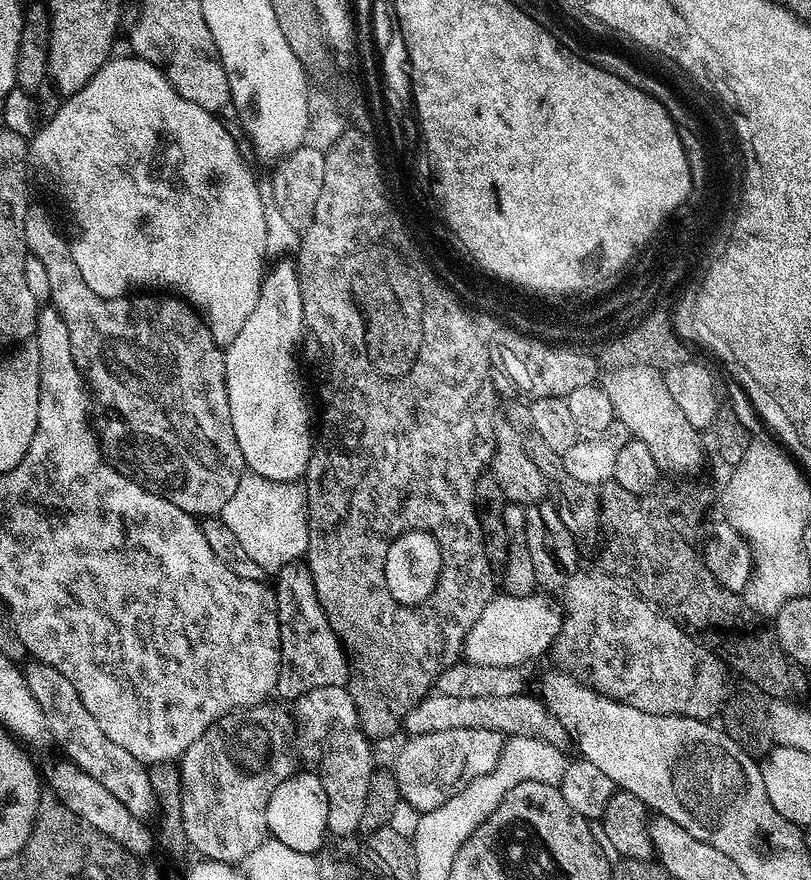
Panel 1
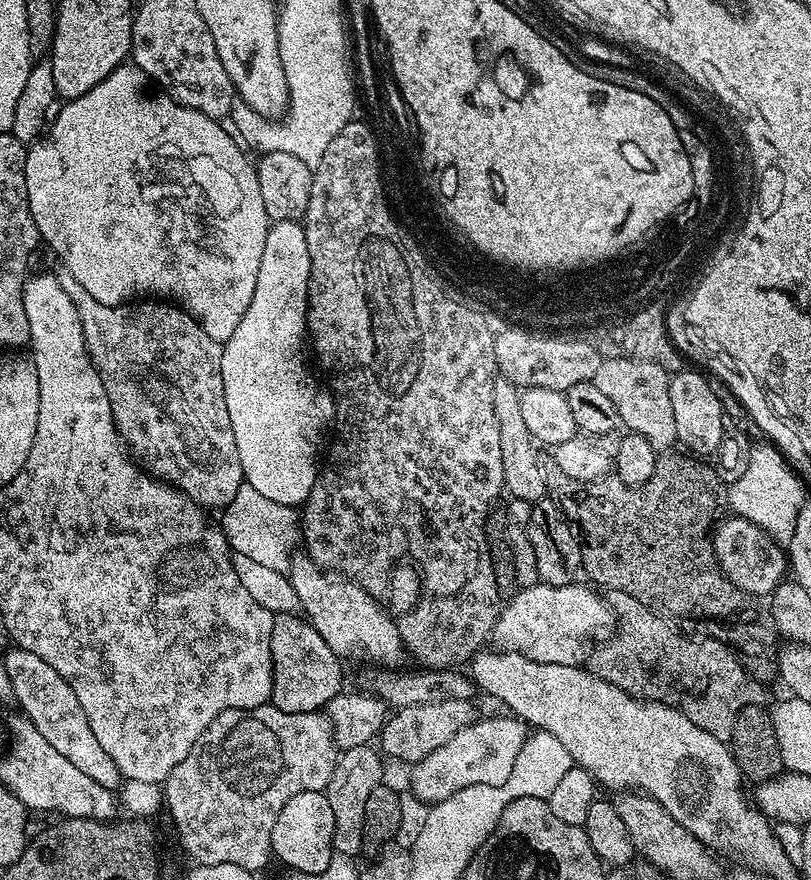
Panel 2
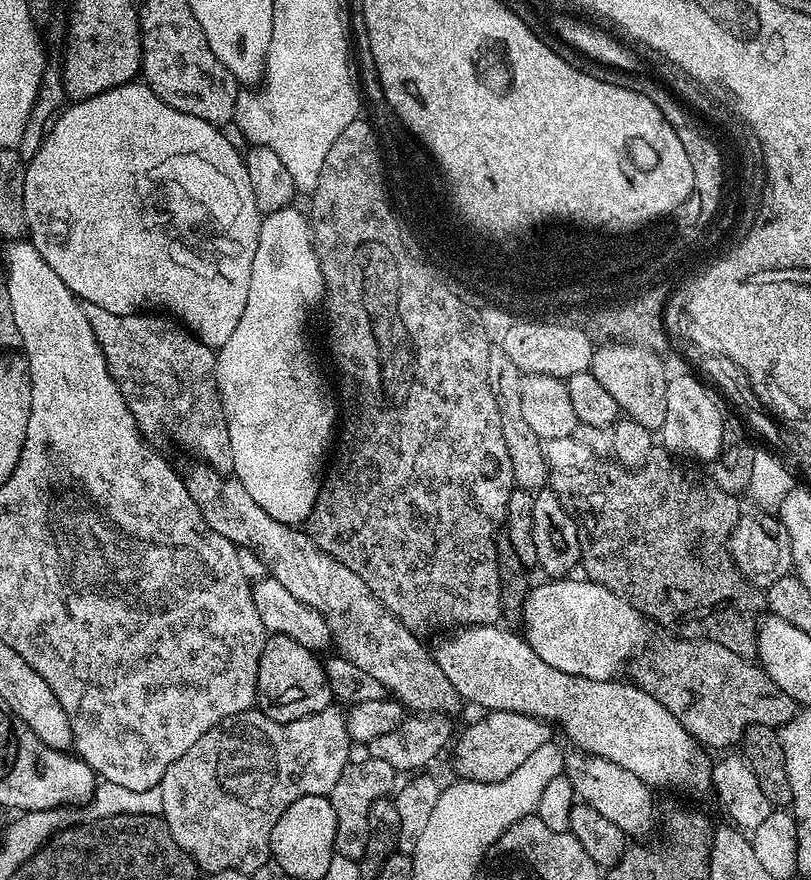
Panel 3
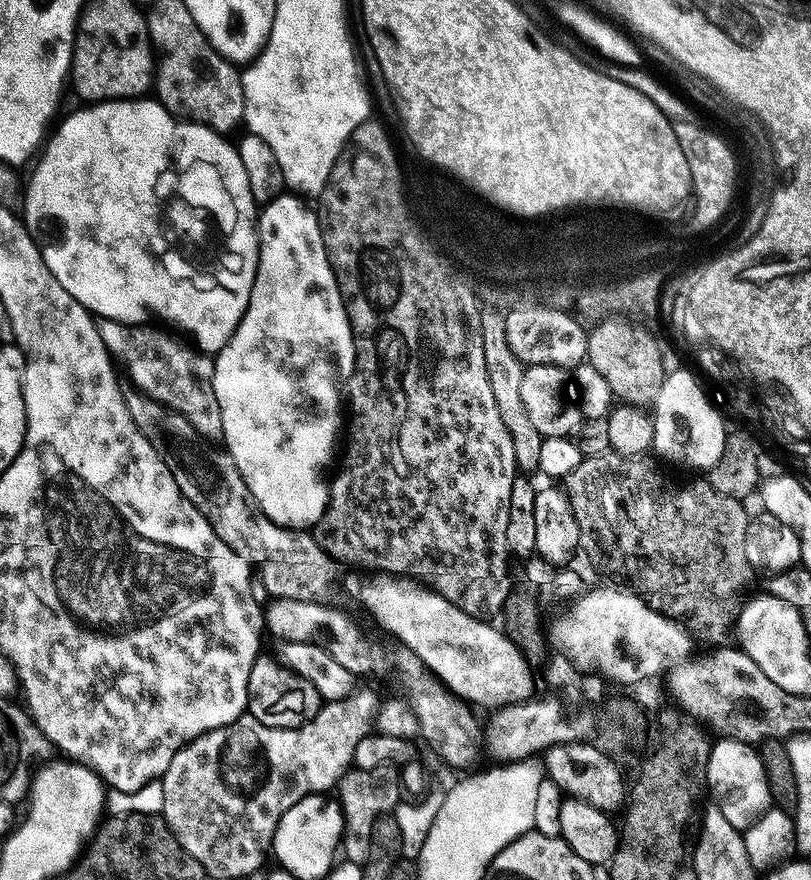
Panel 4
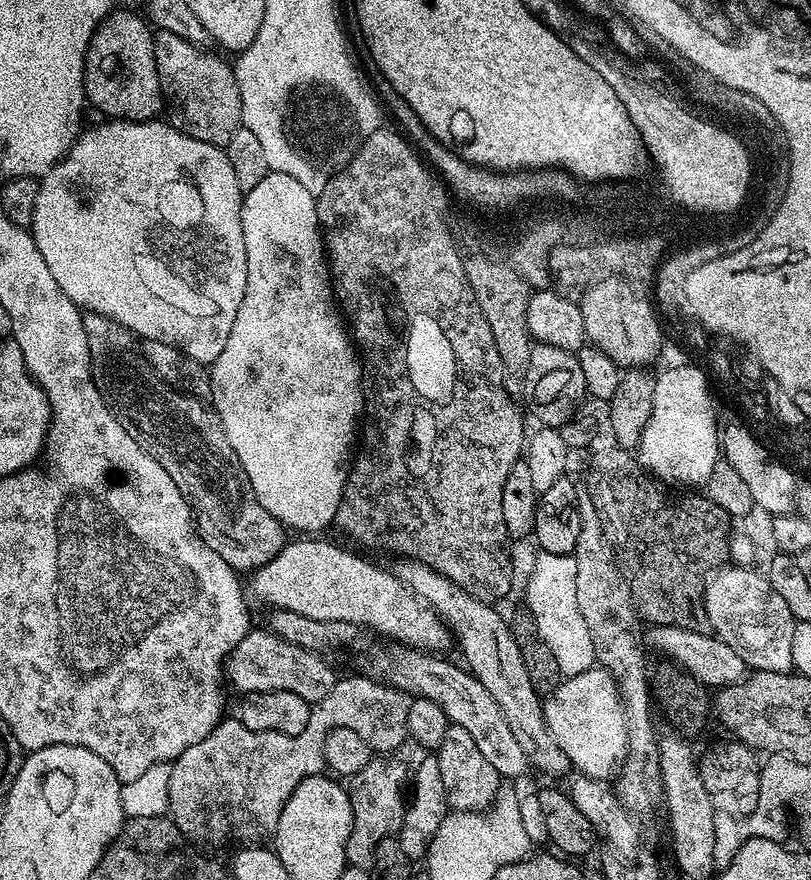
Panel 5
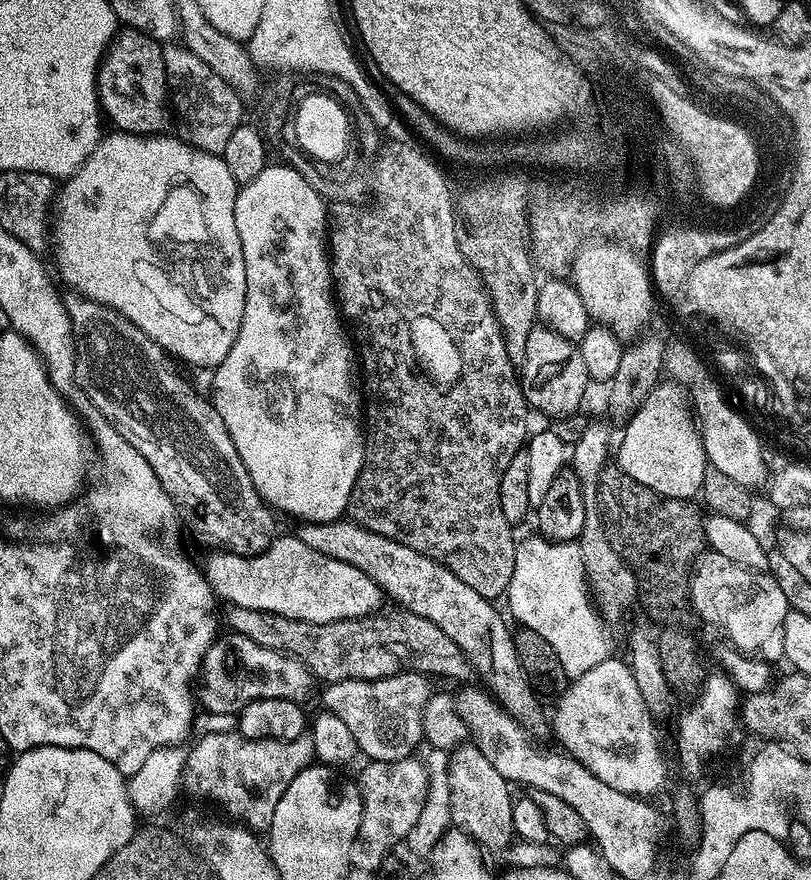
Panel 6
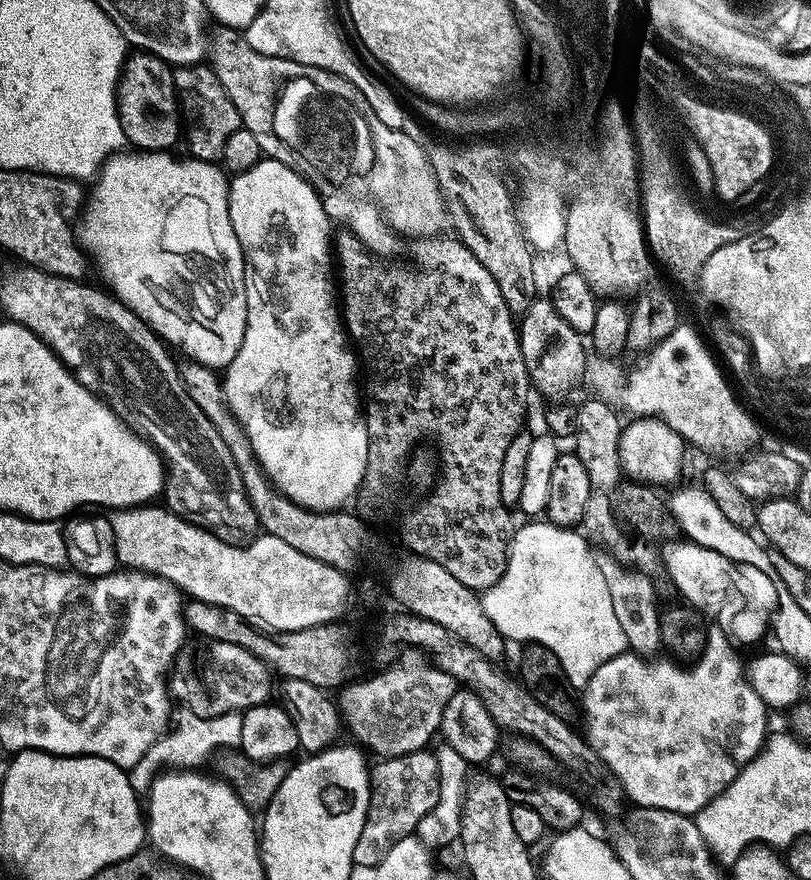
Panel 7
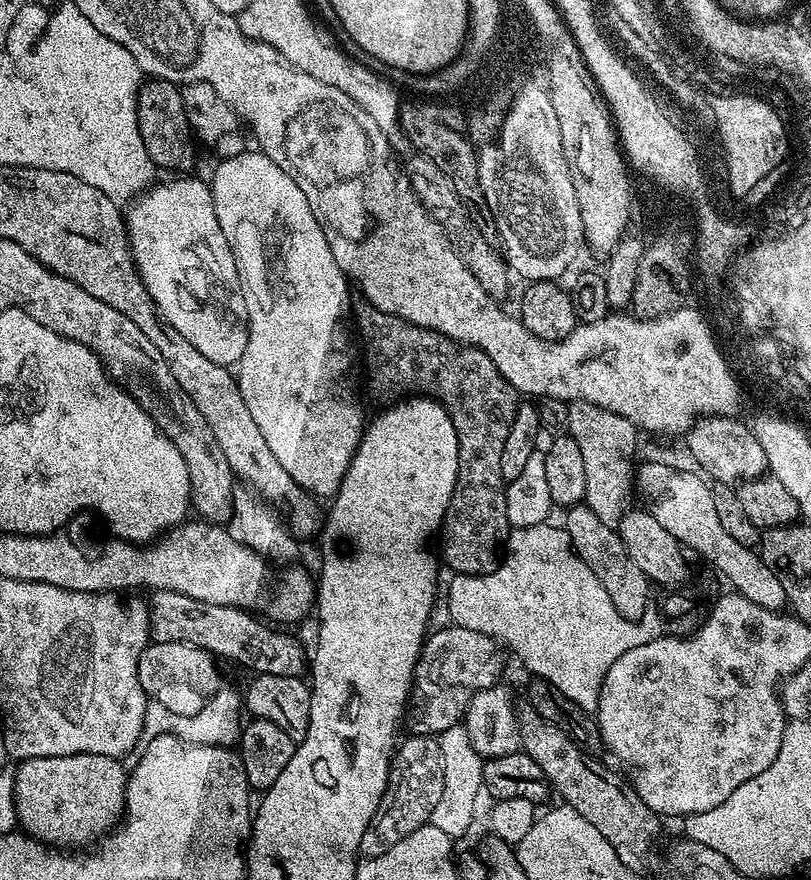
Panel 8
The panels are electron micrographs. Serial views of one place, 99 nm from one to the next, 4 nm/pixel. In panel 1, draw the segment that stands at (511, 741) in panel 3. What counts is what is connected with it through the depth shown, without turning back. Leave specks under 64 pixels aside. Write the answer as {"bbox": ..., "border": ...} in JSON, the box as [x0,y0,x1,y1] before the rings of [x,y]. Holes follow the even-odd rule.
{"bbox":[394,728,502,814],"border":[[[477,728],[434,730],[406,740],[394,763],[396,781],[403,800],[421,814],[433,812],[474,778],[486,775],[496,765],[502,747],[501,733]]]}

